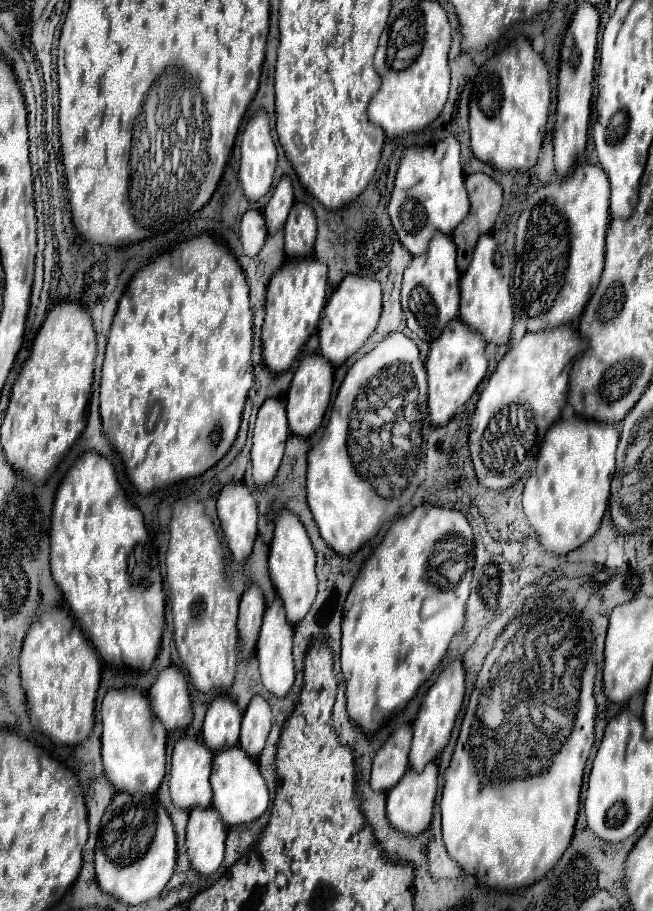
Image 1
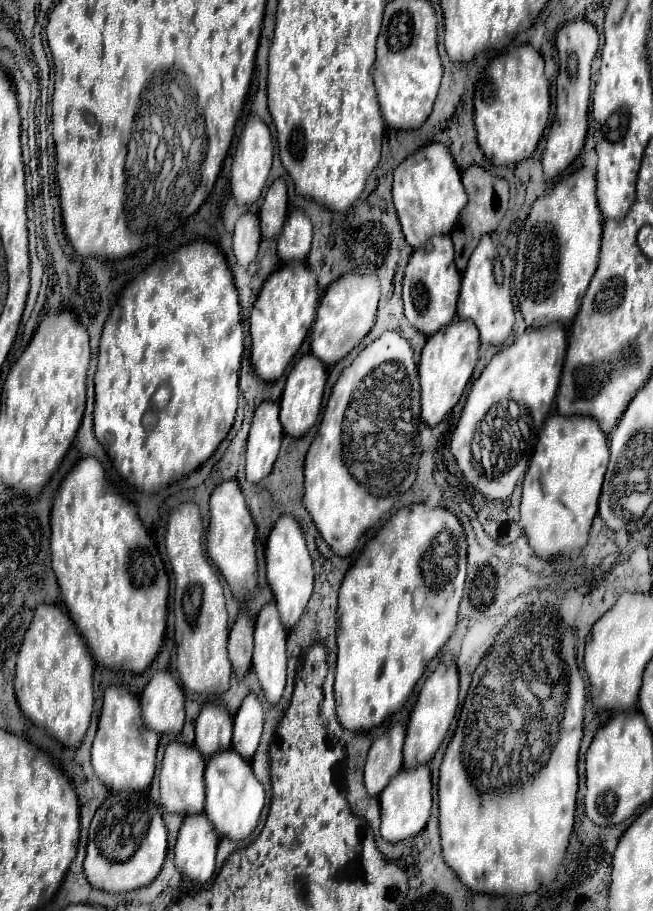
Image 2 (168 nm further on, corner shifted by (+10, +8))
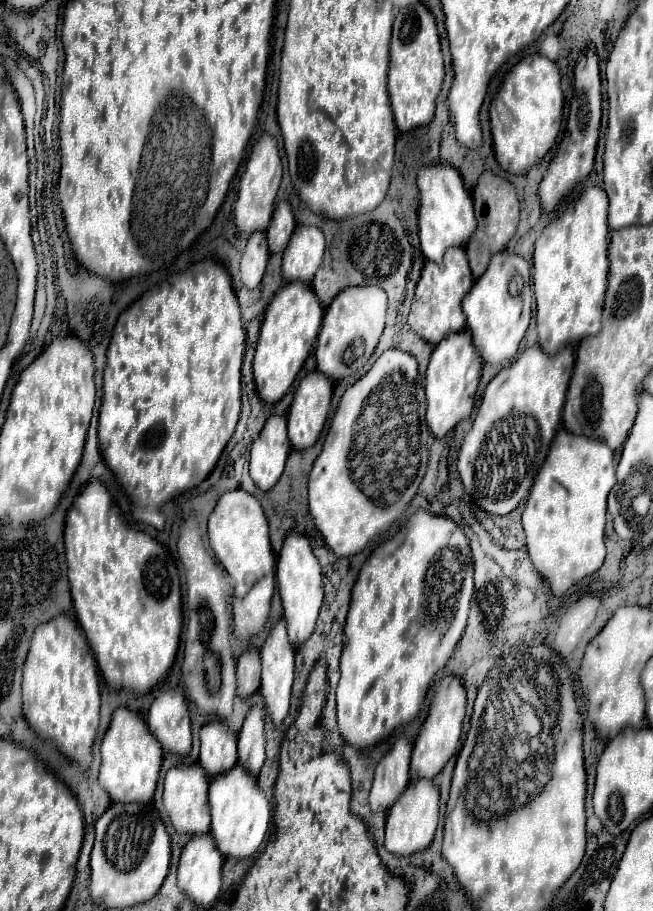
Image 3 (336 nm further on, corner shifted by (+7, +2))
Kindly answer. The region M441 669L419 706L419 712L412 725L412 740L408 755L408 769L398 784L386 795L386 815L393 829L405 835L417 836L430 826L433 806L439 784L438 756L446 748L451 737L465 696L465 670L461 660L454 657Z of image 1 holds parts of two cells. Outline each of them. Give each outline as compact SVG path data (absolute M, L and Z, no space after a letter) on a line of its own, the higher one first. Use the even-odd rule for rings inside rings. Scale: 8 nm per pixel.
M454 657L441 669L440 674L435 678L431 687L427 690L419 706L419 712L412 725L412 740L408 755L408 767L421 771L429 762L434 762L446 748L451 737L451 730L455 726L465 696L465 670L461 660Z
M438 761L429 762L421 771L408 767L398 784L395 784L386 795L386 815L393 829L405 835L417 836L430 826L433 806L439 784Z

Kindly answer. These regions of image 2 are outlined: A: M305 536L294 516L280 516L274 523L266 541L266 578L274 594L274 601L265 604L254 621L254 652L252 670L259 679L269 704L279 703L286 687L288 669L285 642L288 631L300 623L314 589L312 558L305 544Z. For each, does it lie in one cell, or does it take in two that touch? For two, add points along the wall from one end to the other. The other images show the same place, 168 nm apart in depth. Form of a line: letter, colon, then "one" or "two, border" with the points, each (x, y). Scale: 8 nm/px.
A: two, border (275, 600), (280, 622), (287, 631)

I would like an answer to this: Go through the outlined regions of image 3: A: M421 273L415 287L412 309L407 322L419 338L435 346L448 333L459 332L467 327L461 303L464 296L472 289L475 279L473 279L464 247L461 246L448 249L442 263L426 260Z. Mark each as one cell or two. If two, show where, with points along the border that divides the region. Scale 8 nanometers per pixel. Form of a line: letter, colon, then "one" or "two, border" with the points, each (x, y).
A: one

